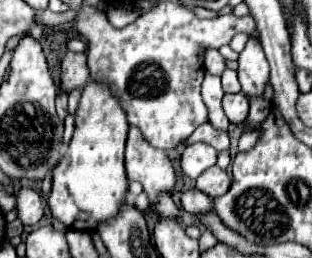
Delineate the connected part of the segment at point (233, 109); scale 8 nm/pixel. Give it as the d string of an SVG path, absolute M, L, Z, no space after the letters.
M235 93L235 95L225 95L223 97L223 109L225 115L229 117L231 123L239 125L247 119L249 113L249 99L245 93Z

